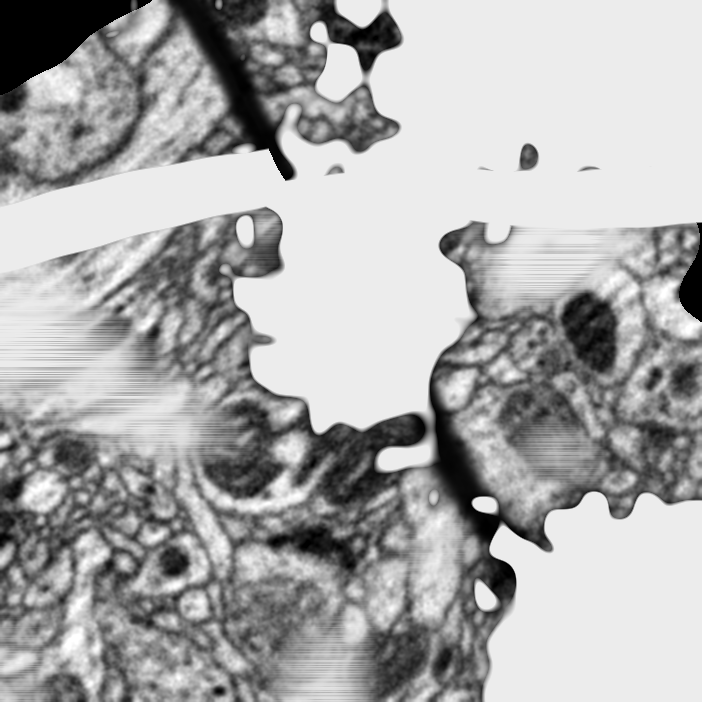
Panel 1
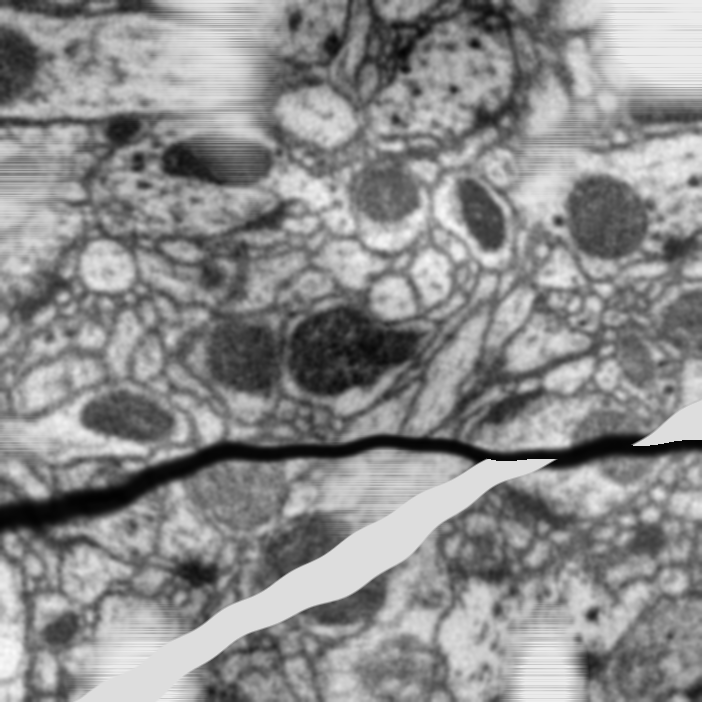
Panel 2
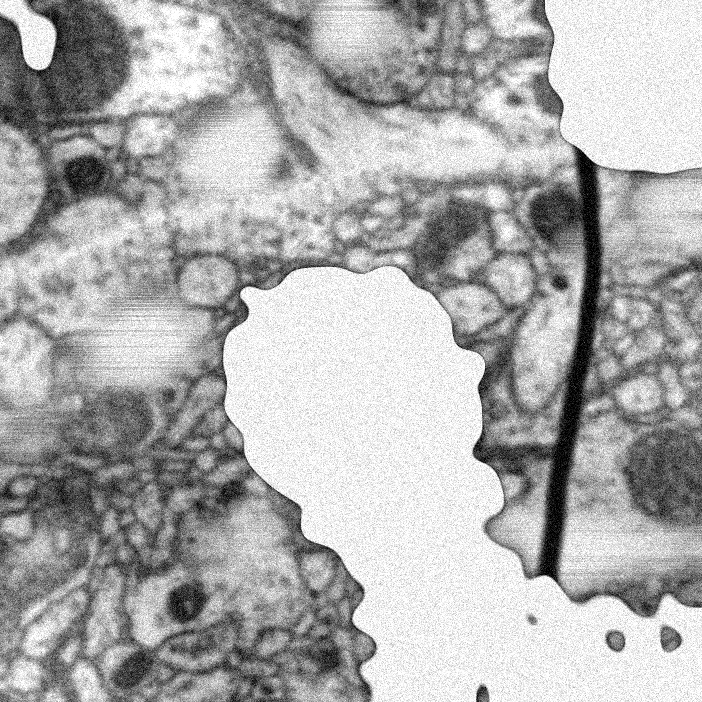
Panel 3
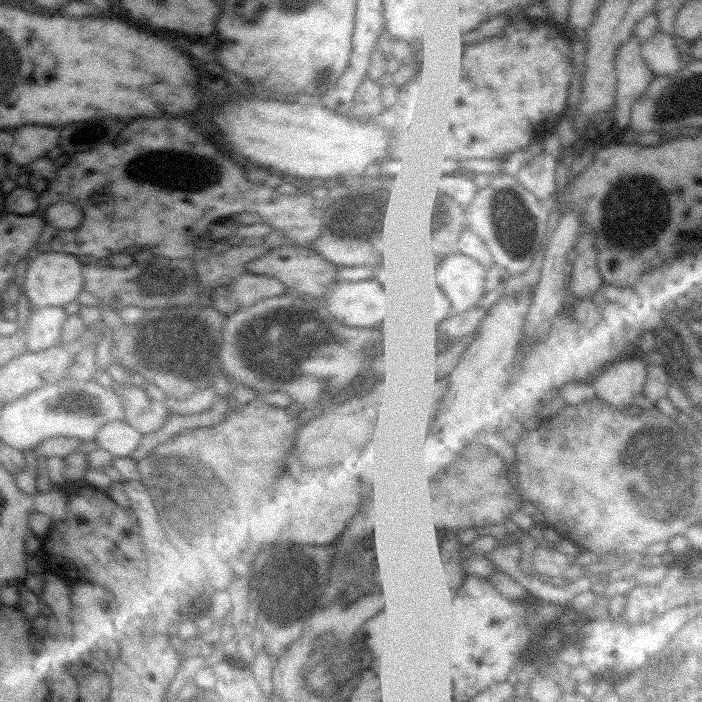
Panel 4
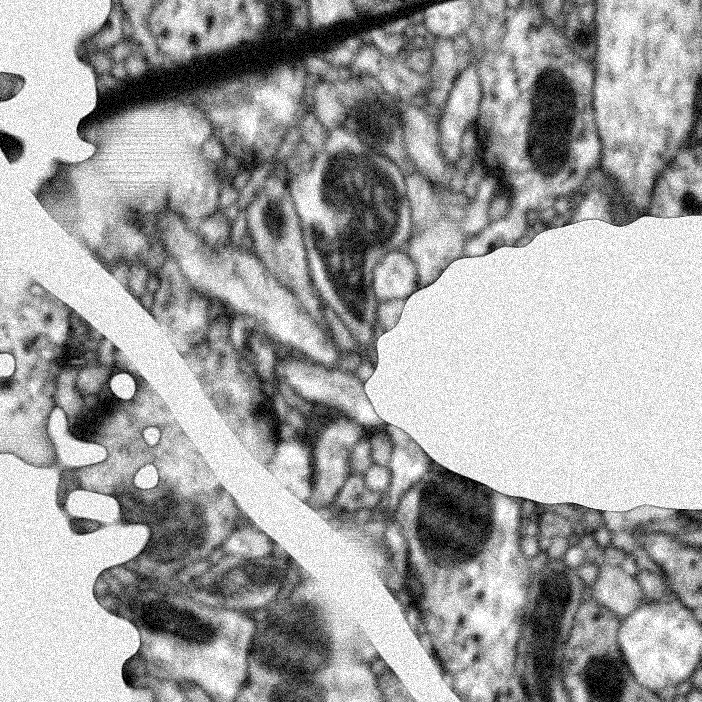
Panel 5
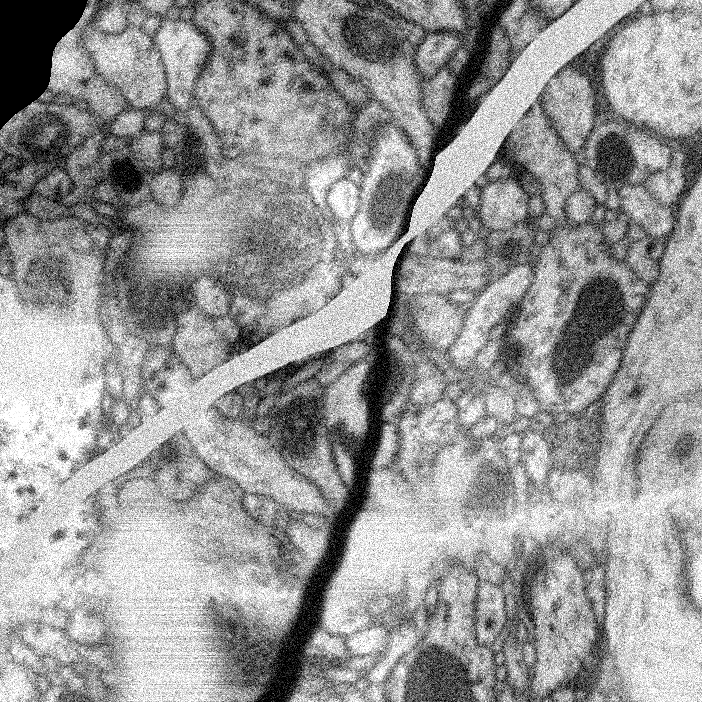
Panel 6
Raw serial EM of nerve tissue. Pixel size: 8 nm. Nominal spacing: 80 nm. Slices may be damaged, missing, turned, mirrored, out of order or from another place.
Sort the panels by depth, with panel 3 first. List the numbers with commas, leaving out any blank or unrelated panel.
3, 4, 2, 5, 6, 1

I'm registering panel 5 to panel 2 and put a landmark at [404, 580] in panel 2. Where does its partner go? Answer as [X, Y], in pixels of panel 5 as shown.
[126, 219]

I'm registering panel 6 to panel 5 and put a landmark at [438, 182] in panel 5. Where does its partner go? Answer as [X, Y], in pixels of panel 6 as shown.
[450, 365]

